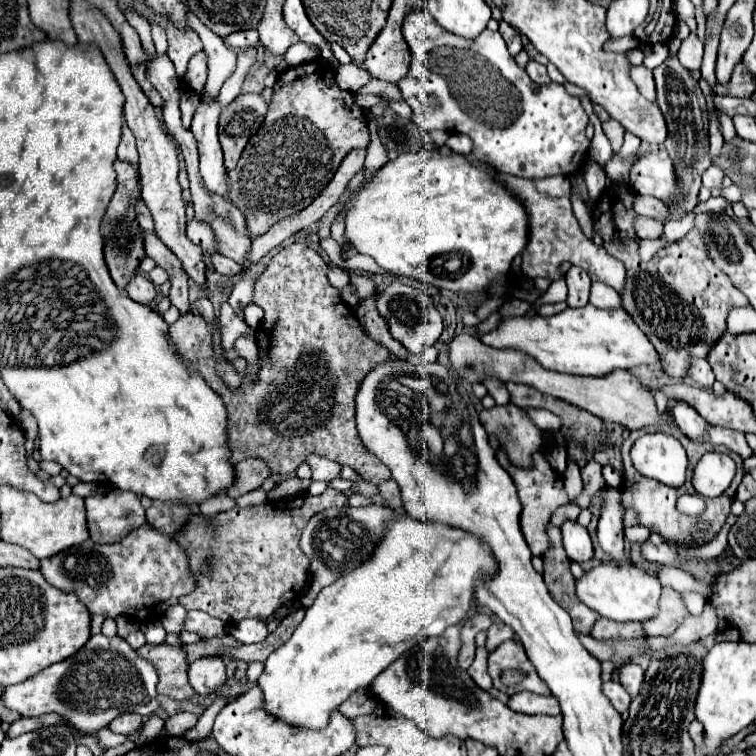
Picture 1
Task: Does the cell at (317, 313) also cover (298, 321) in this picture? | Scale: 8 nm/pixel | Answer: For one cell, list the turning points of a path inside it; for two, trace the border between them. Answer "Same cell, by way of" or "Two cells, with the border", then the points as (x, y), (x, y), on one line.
Same cell, by way of (306, 308)

